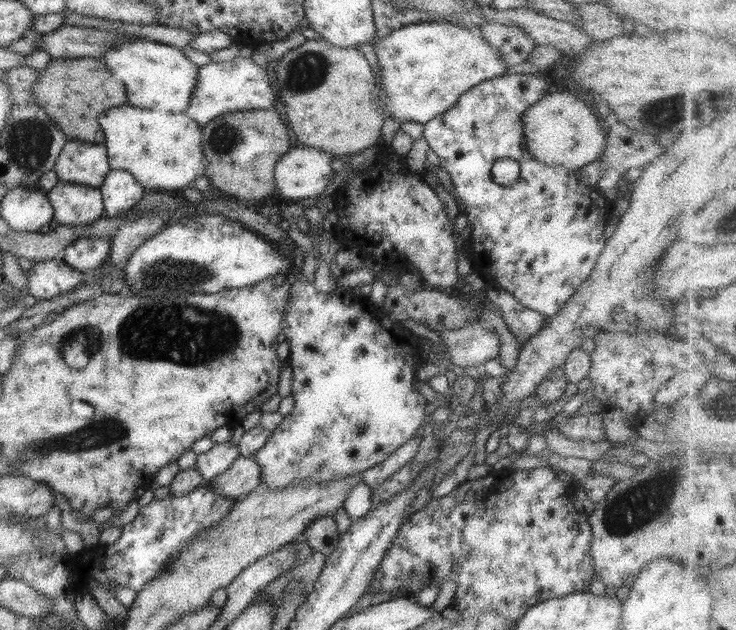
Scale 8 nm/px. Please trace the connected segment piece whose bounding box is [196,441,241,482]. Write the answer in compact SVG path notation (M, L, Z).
M231 441L215 443L208 449L208 452L198 454L196 469L203 474L204 480L210 482L218 474L230 468L240 456L238 446L234 446Z

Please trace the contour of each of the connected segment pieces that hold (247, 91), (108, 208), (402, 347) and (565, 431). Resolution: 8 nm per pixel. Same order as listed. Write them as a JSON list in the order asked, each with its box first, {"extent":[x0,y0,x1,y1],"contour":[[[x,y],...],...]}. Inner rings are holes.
[{"extent":[185,57,276,127],"contour":[[[235,57],[231,61],[208,63],[198,69],[197,83],[185,108],[185,115],[204,127],[213,118],[222,114],[244,110],[270,110],[276,104],[276,92],[272,88],[271,70],[268,66],[258,66],[250,57]]]},{"extent":[99,170,147,219],"contour":[[[111,170],[99,189],[104,214],[112,219],[128,213],[145,196],[147,190],[127,170]]]},{"extent":[254,276,427,490],"contour":[[[295,276],[295,282],[290,288],[291,295],[285,304],[282,332],[290,346],[290,355],[286,360],[293,372],[290,396],[294,399],[294,406],[292,412],[287,414],[283,421],[271,431],[268,442],[254,454],[255,461],[260,465],[262,484],[272,490],[286,489],[298,485],[298,483],[304,483],[304,481],[314,481],[316,483],[334,481],[334,479],[341,476],[365,471],[376,464],[380,464],[397,448],[415,437],[416,431],[422,426],[422,420],[425,420],[424,408],[427,405],[425,398],[419,391],[414,391],[412,387],[419,366],[418,349],[422,344],[400,322],[389,319],[381,308],[372,304],[368,298],[356,295],[353,289],[337,288],[324,296],[322,293],[318,293],[314,281],[306,282],[302,278],[298,280],[297,276]]]},{"extent":[557,413,606,442],"contour":[[[590,413],[581,416],[574,414],[560,423],[557,429],[564,436],[577,441],[591,440],[592,442],[598,442],[606,438],[601,413]]]}]

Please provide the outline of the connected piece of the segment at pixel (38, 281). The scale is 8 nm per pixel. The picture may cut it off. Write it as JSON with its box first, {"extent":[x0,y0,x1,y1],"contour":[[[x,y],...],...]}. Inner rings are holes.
{"extent":[26,260,85,301],"contour":[[[48,260],[42,262],[35,262],[34,267],[30,271],[26,271],[27,276],[27,289],[26,294],[31,294],[38,301],[50,300],[57,296],[62,296],[71,290],[78,289],[82,285],[82,280],[85,277],[84,274],[78,270],[72,269],[67,266],[63,260]]]}

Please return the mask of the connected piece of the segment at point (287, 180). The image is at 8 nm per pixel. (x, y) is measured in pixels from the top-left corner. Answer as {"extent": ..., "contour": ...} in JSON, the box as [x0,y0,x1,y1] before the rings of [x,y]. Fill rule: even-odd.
{"extent":[274,148,335,200],"contour":[[[292,148],[274,167],[277,196],[302,200],[323,194],[335,175],[332,157],[314,148]]]}

